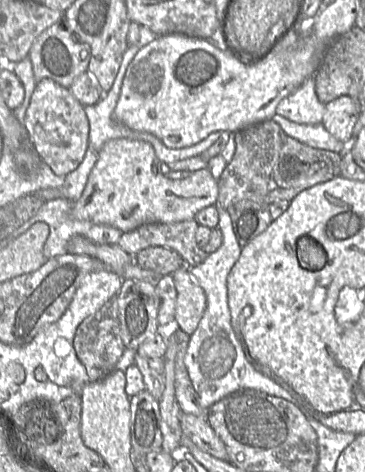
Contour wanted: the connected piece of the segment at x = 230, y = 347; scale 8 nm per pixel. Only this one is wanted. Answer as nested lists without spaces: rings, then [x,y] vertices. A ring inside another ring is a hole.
[[[219,208],[218,211],[218,227],[222,233],[222,245],[216,252],[209,254],[203,263],[189,268],[191,276],[206,295],[206,309],[198,327],[189,336],[184,356],[184,365],[195,390],[197,404],[201,409],[208,410],[217,401],[241,389],[261,391],[293,403],[293,398],[288,391],[272,379],[261,374],[246,360],[231,326],[231,314],[227,297],[227,277],[239,259],[242,247],[239,245],[233,231],[228,210]]]

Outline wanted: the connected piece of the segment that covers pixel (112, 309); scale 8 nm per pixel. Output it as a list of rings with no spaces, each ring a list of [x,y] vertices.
[[[115,296],[81,322],[75,332],[73,347],[86,369],[89,382],[99,381],[116,369],[116,364],[125,351],[125,346],[120,336]]]

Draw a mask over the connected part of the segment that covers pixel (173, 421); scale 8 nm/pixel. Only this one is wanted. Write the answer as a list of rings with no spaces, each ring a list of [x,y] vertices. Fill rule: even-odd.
[[[175,360],[165,361],[165,389],[159,400],[162,434],[161,451],[172,453],[181,445],[180,417],[183,413],[175,398]]]

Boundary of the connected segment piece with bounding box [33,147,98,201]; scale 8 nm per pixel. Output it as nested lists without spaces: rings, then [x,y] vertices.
[[[88,147],[86,155],[80,165],[65,176],[62,187],[38,190],[33,194],[40,197],[43,201],[54,200],[60,197],[67,198],[71,201],[78,200],[83,193],[97,158],[98,151]]]

